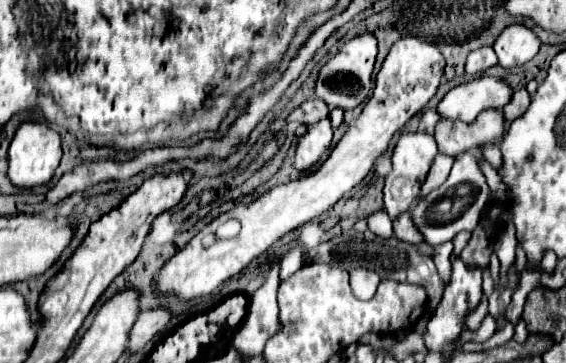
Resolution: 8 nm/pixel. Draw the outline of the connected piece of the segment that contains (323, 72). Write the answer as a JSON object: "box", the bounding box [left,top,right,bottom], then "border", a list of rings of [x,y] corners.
{"box":[315,33,377,109],"border":[[[361,33],[339,47],[339,51],[319,69],[315,81],[315,95],[323,99],[329,107],[355,109],[371,93],[371,73],[377,57],[377,41],[369,33]]]}

